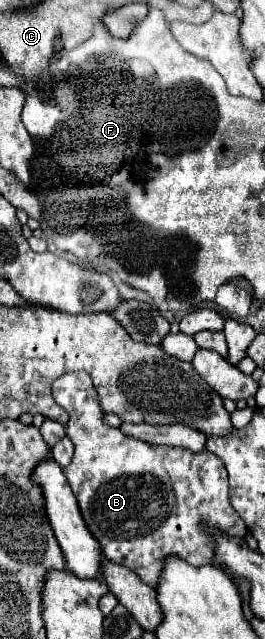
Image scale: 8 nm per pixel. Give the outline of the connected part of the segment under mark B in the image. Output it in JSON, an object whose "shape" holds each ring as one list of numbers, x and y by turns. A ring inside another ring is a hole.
{"shape":[[65,373,59,377,53,383,53,399,69,413,67,435,75,445,75,459,65,467,67,481,77,497,87,529,99,541,99,547,109,561,129,567,147,585,155,587,165,555,179,555,191,565,211,563,213,551,209,551,209,539,201,531,201,521,227,531,229,535,245,535,245,523,229,503,227,471,219,457,211,455,207,449,201,453,191,453,175,447,153,447,105,425,101,421,103,411,97,403,97,393,89,375,85,373]]}

